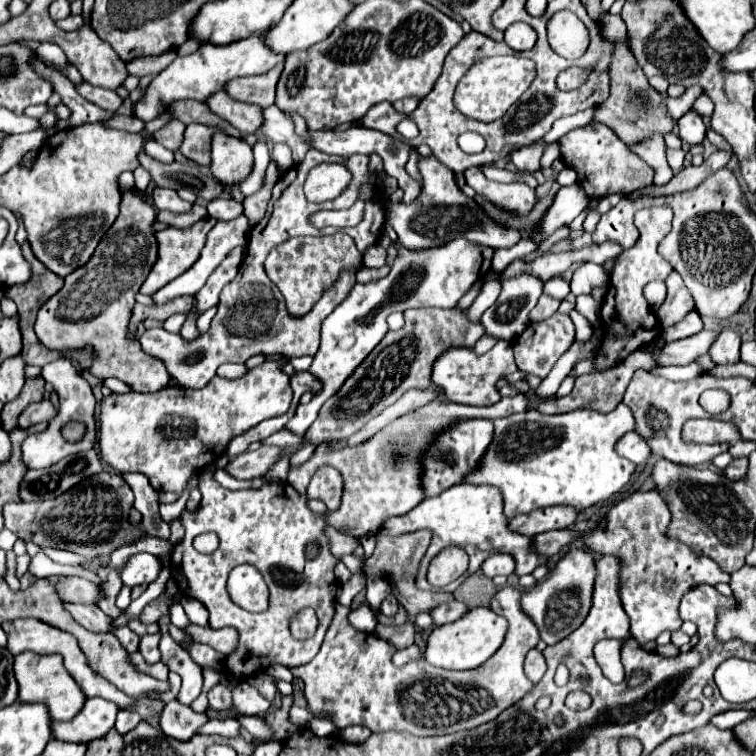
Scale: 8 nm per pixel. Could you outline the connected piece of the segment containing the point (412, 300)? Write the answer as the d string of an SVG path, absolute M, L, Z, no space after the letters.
M457 237L455 241L449 241L445 245L439 247L431 247L431 249L407 249L407 247L399 247L397 257L393 261L391 271L379 279L379 281L369 281L369 283L357 283L347 301L343 301L341 305L335 307L335 311L323 321L321 327L321 345L319 351L309 367L309 371L321 379L323 389L313 395L309 405L299 405L297 413L293 415L293 419L287 423L287 429L291 429L291 433L301 435L309 429L309 425L317 419L317 413L321 409L321 405L325 403L325 399L329 399L331 395L337 393L337 389L343 385L343 381L363 363L363 359L375 349L375 345L383 339L383 335L387 333L387 317L395 311L405 311L409 307L441 307L441 309L451 309L455 307L455 303L471 289L471 285L483 277L483 273L487 273L491 269L491 249L483 247L479 243L467 241L463 237Z

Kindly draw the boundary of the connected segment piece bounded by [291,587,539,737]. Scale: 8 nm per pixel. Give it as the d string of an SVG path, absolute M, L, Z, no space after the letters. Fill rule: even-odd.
M503 587L491 599L489 607L509 621L509 629L503 645L479 669L445 671L423 659L405 667L395 667L391 663L393 647L375 635L355 631L347 621L351 609L335 603L335 615L321 651L307 665L291 669L291 673L303 679L303 693L309 709L313 713L325 711L339 729L347 725L365 725L373 733L407 731L419 737L473 729L495 719L533 687L523 673L523 657L537 645L539 631L519 609L519 597L519 589Z

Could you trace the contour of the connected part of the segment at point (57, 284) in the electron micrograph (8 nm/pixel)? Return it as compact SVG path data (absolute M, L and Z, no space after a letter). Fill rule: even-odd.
M29 243L21 245L21 249L25 261L31 265L31 281L5 289L5 297L13 299L19 307L19 329L23 335L23 349L19 355L27 365L37 365L37 337L33 331L35 317L39 307L63 287L63 279L35 259Z

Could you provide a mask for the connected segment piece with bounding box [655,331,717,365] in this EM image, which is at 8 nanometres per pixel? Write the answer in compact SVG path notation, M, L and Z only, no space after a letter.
M699 331L691 337L667 343L657 355L655 361L659 365L687 365L691 361L695 361L699 355L707 353L709 345L715 339L715 331Z

